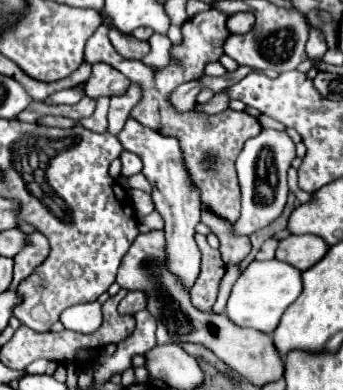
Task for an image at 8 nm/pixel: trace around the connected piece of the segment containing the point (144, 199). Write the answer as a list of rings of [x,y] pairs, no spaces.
[[[130,190],[130,198],[132,198],[132,204],[134,204],[138,218],[144,218],[154,210],[154,202],[150,200],[150,194],[146,194],[142,190]]]

